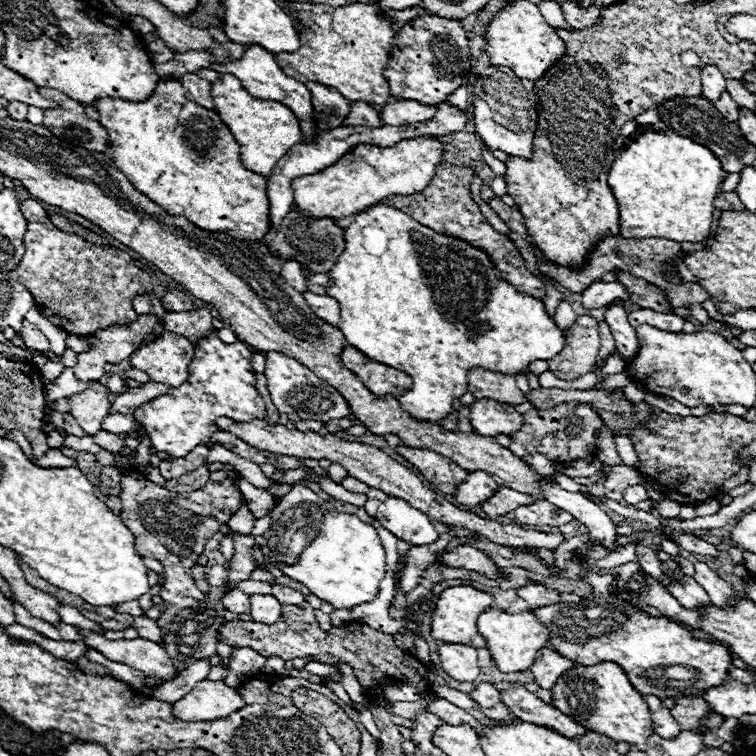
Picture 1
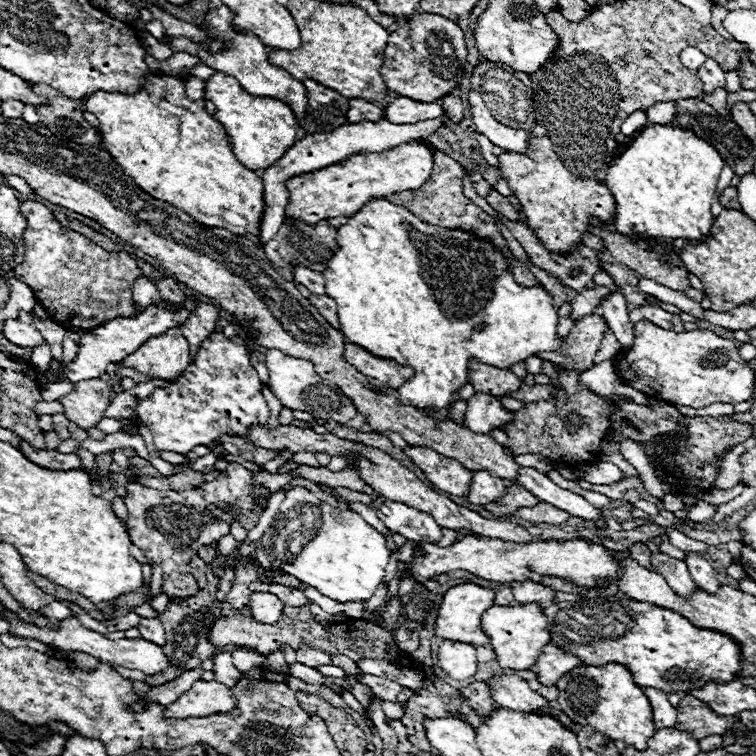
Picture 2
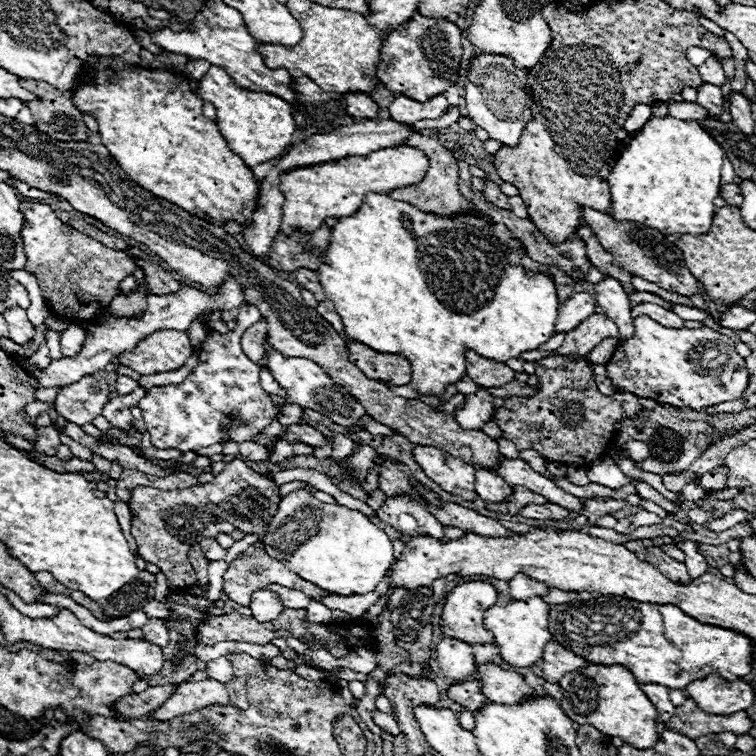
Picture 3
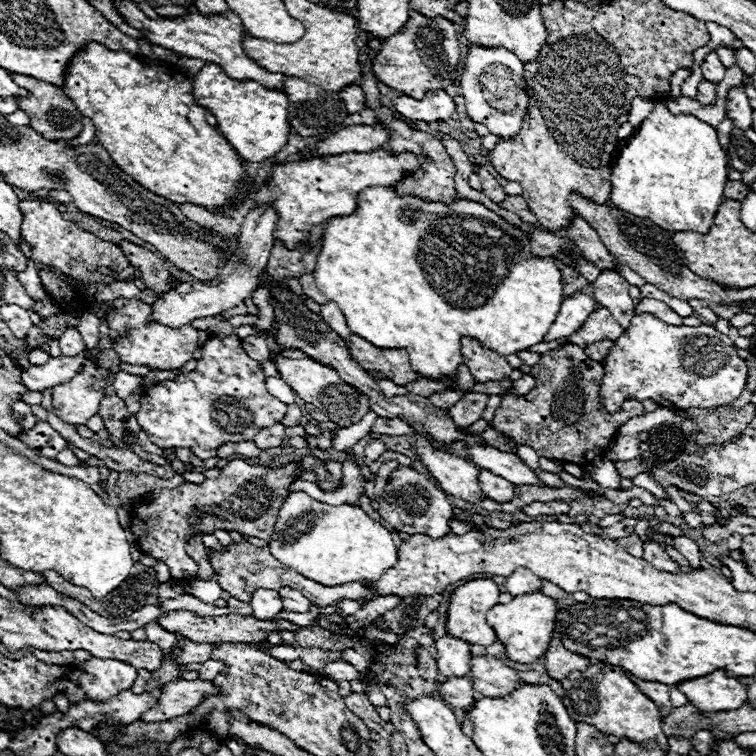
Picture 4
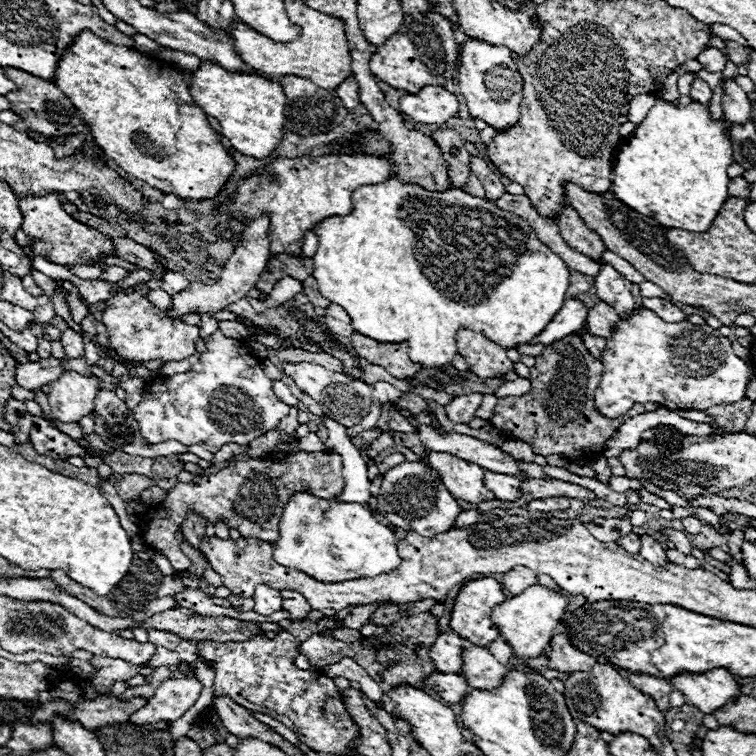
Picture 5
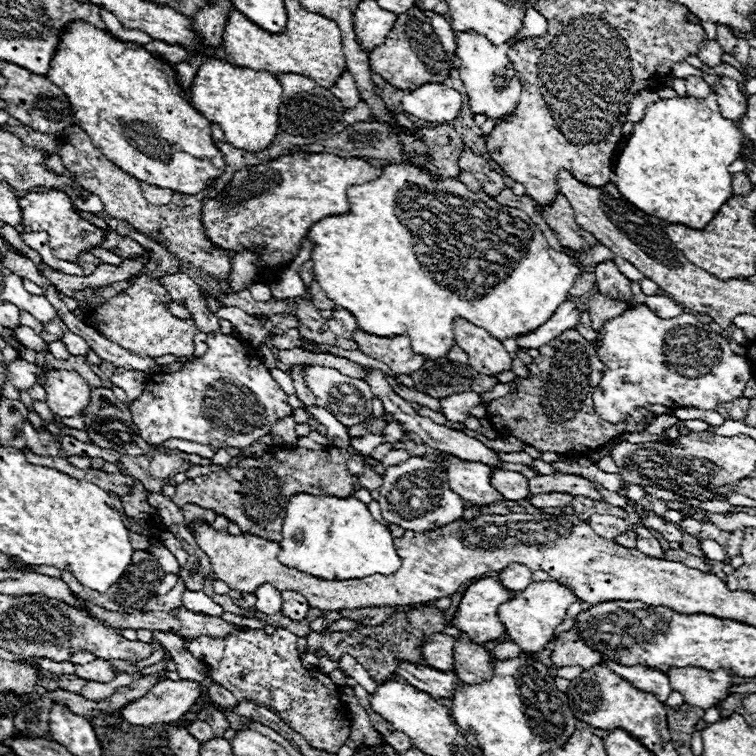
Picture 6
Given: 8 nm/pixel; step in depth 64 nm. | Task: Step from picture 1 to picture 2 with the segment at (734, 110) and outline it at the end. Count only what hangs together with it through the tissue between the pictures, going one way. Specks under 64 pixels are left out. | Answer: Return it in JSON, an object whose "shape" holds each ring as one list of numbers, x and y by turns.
{"shape":[[724,88,722,90,714,90,714,94,702,94,702,100,706,104,710,104,716,112,720,112,724,116,732,116,730,114,730,106,726,104,726,98,728,98,728,94,726,94]]}

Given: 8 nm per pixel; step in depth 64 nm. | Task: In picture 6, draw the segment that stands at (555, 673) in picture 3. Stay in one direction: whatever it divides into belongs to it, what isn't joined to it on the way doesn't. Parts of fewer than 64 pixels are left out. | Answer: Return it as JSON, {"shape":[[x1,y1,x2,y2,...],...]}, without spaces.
{"shape":[[568,630,556,636,556,640,550,646,552,650,552,666,566,668,566,666,580,666,584,670,600,664,602,656,594,650,590,650,582,638,576,634,576,630]]}

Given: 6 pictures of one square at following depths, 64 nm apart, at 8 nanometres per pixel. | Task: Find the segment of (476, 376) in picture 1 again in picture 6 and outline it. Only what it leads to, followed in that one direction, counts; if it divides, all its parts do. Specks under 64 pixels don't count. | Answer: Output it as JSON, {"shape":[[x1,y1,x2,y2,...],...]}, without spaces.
{"shape":[[456,318,454,322,456,344,468,354,468,364,484,376,496,376,500,372,512,370,512,358,504,350,502,342,490,336,486,330]]}

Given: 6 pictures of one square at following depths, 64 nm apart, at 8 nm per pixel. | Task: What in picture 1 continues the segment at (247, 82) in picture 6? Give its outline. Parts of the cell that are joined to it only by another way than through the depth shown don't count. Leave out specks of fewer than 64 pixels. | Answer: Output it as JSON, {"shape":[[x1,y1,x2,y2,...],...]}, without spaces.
{"shape":[[224,74,222,80,212,84,212,98,216,104,216,110,220,118,226,122,226,126,232,130,234,138,240,144,242,150,242,162,248,170,270,176,276,162,296,144,304,142,298,118,292,114,292,110,284,104,270,102,270,100,258,100,250,96,240,80,232,74]]}

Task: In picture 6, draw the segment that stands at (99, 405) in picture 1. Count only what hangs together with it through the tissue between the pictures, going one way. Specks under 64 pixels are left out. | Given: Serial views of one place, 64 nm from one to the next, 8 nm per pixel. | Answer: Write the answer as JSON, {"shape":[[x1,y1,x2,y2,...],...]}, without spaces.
{"shape":[[52,370,44,388,48,396,48,408,60,418,80,416,92,396,88,382,74,370]]}

